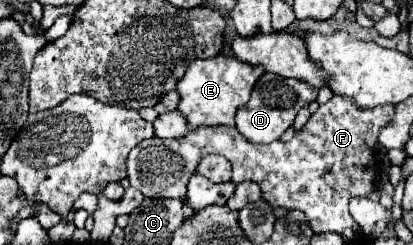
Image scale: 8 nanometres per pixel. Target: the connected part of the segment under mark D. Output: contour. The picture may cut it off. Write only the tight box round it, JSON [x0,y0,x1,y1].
[236,73,318,143]

